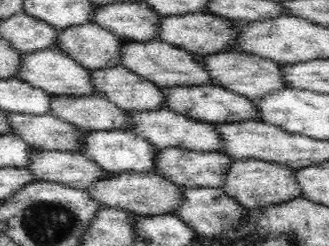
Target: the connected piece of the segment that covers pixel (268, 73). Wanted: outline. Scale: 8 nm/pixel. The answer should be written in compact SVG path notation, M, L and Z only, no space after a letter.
M217 51L208 55L201 55L200 60L204 62L205 70L215 85L247 96L252 102L271 91L291 87L282 79L280 63L257 55L237 51Z

